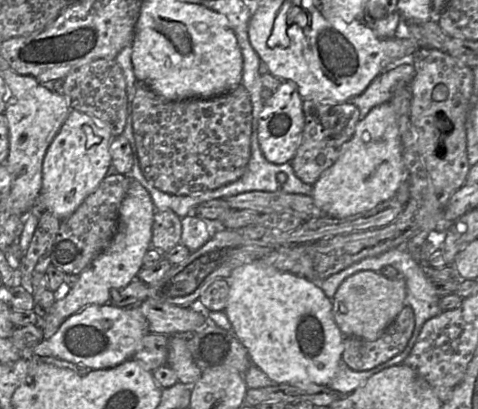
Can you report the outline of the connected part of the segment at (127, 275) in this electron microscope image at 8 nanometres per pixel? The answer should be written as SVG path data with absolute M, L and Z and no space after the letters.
M136 179L129 180L130 183L127 194L119 207L117 232L109 246L78 275L78 280L75 285L64 298L53 304L49 314L44 319L41 319L38 316L37 325L42 327L45 340L54 335L61 324L69 316L91 305L103 305L109 303L111 290L128 285L135 277L137 277L138 271L142 268L143 257L151 245L155 208L147 190Z

